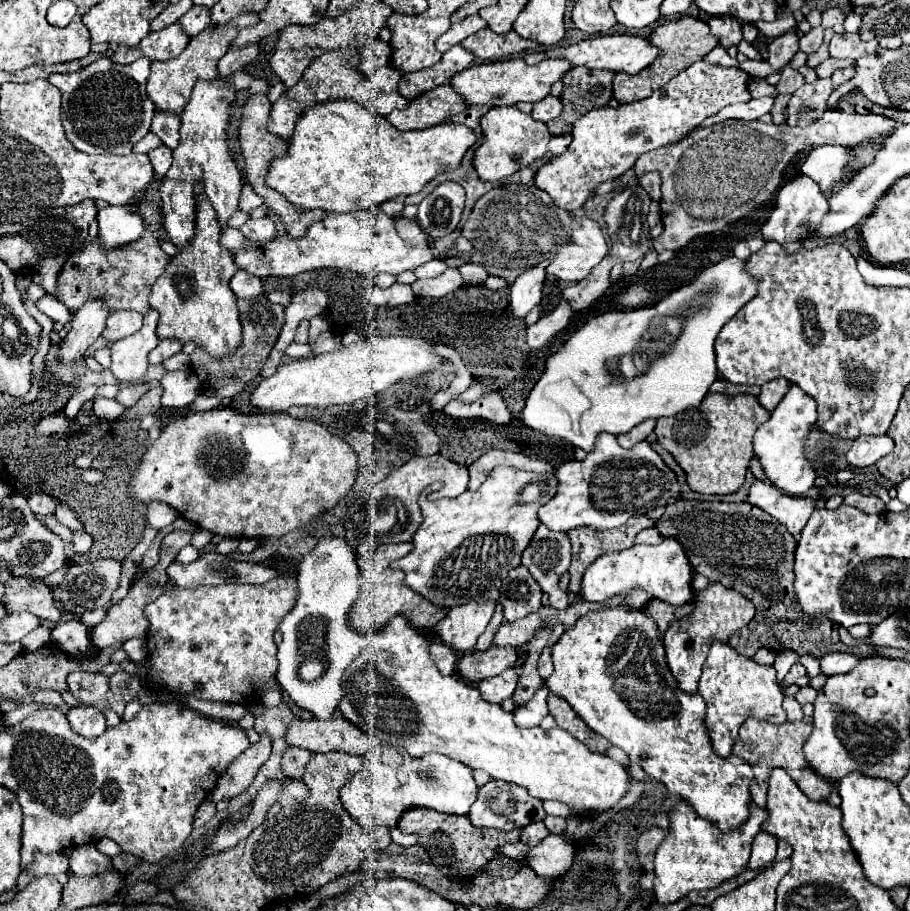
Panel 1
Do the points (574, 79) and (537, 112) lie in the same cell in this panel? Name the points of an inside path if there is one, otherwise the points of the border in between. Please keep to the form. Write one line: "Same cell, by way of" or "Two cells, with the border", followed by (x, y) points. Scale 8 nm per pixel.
Two cells, with the border (546, 122), (551, 121), (552, 119), (555, 119), (556, 117), (560, 116), (560, 113), (563, 109), (563, 105), (559, 97)

